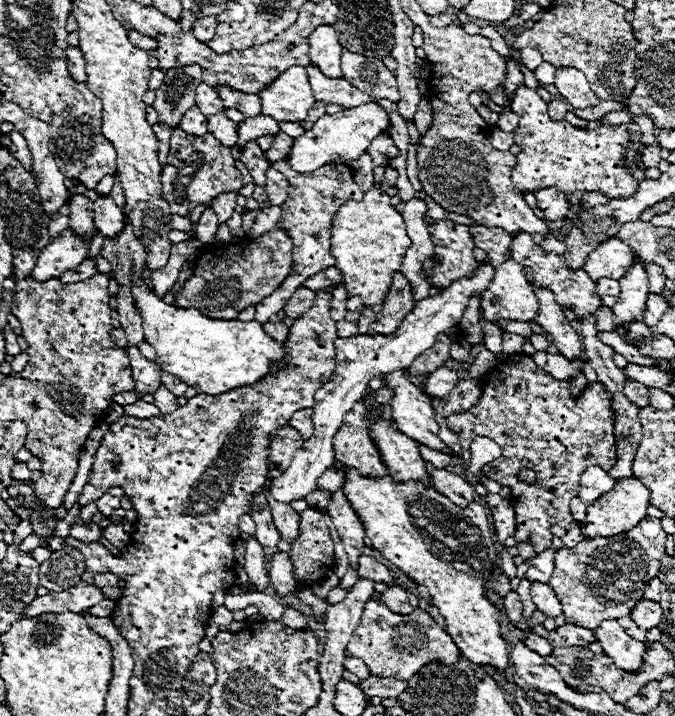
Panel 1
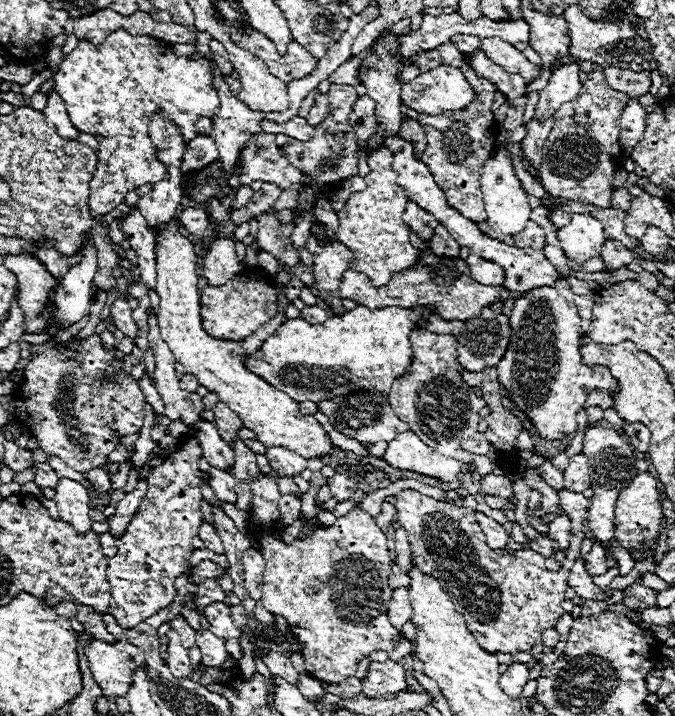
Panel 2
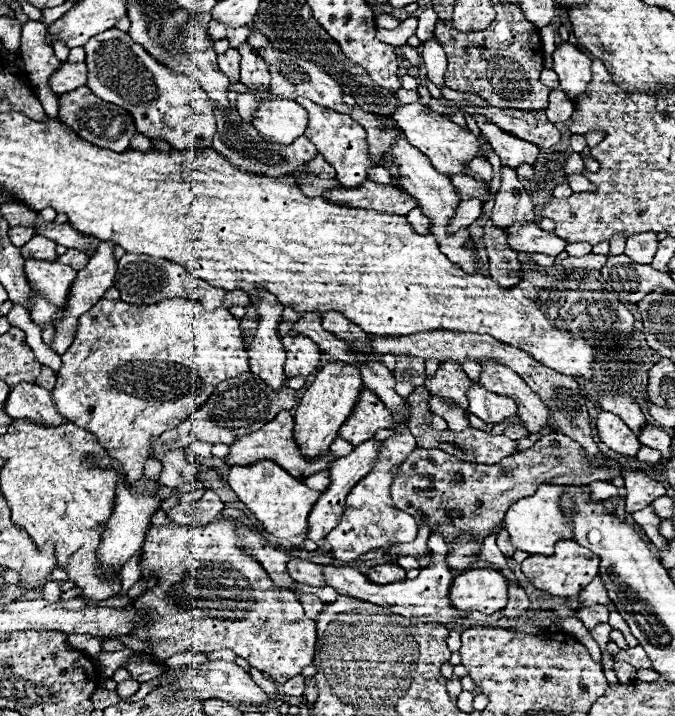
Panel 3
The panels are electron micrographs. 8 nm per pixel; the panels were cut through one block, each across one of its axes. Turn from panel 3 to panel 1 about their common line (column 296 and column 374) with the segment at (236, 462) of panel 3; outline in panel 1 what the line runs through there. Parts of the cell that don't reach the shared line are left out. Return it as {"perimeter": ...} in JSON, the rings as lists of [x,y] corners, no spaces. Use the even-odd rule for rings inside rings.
{"perimeter":[[[360,400],[358,406],[344,416],[344,424],[334,436],[334,460],[356,468],[364,476],[386,476],[386,466],[368,436],[366,410],[364,400]]]}

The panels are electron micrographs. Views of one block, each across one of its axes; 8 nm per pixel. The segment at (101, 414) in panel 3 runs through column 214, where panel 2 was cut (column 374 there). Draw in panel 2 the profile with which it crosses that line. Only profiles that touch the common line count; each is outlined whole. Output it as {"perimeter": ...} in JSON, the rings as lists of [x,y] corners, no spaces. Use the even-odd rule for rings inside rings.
{"perimeter":[[[356,306],[342,318],[332,316],[316,326],[302,318],[288,318],[254,354],[246,354],[244,364],[296,402],[322,402],[360,388],[388,394],[392,382],[412,364],[410,330],[416,328],[418,318],[426,318],[428,314],[432,314],[430,308],[368,310]]]}

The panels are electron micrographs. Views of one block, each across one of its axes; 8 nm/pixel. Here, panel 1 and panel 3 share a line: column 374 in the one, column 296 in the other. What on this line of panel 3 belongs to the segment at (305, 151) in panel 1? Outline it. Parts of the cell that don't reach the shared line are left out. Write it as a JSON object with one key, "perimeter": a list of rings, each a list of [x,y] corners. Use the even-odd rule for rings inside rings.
{"perimeter":[[[266,98],[254,112],[254,126],[268,140],[280,142],[282,146],[292,144],[294,138],[302,136],[308,124],[306,110],[292,102],[280,98]]]}

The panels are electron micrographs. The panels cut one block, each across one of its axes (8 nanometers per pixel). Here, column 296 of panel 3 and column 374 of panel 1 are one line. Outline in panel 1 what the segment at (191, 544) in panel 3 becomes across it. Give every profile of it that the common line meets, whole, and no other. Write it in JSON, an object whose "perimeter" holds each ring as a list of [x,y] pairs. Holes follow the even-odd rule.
{"perimeter":[[[370,598],[366,602],[364,616],[358,628],[354,630],[348,642],[346,656],[362,658],[370,668],[372,676],[410,680],[414,674],[420,672],[422,666],[430,662],[442,662],[444,666],[456,664],[460,660],[460,650],[450,638],[450,634],[434,622],[428,610],[416,608],[416,612],[408,616],[400,616],[388,610],[380,600]]]}

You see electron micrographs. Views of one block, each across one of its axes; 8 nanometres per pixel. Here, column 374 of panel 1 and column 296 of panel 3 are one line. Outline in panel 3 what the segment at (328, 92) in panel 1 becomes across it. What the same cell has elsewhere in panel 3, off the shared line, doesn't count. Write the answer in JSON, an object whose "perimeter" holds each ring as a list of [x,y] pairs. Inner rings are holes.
{"perimeter":[[[296,98],[300,106],[306,108],[308,112],[308,126],[304,130],[304,136],[318,148],[318,152],[336,168],[336,178],[344,188],[356,188],[360,182],[366,180],[366,170],[372,168],[374,164],[368,158],[366,150],[366,132],[364,128],[354,122],[350,116],[322,108],[306,98]]]}

